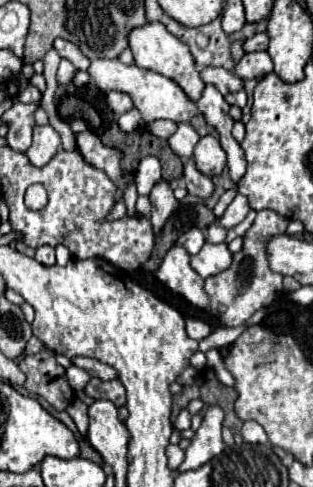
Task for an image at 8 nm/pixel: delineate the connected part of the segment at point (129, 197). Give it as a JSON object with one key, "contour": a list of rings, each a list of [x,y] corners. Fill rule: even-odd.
{"contour":[[[130,185],[128,189],[126,189],[126,193],[124,193],[124,203],[126,203],[126,215],[128,217],[132,217],[132,215],[136,215],[136,209],[134,209],[134,205],[136,205],[136,199],[138,199],[138,193],[136,193],[136,185]]]}

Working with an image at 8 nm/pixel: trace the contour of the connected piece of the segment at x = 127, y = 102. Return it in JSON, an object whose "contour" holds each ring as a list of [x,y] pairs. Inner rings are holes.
{"contour":[[[110,91],[108,95],[106,95],[106,99],[108,99],[108,105],[110,105],[110,109],[114,111],[114,113],[126,113],[126,111],[130,111],[134,105],[132,105],[132,99],[130,99],[130,95],[126,95],[126,93],[122,93],[122,91]]]}

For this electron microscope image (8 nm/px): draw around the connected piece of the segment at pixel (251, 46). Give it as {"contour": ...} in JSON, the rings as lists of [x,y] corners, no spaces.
{"contour":[[[256,33],[250,39],[246,39],[242,47],[244,47],[244,51],[264,51],[264,49],[268,49],[268,35]]]}

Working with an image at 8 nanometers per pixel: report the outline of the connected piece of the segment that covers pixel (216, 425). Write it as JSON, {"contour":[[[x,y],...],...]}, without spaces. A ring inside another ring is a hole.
{"contour":[[[212,405],[206,409],[206,417],[192,437],[192,443],[186,449],[186,459],[178,467],[178,471],[188,471],[188,469],[198,469],[200,465],[208,463],[212,457],[220,455],[224,451],[224,441],[220,435],[224,421],[224,411],[220,405]]]}

